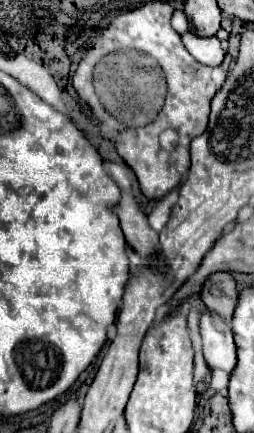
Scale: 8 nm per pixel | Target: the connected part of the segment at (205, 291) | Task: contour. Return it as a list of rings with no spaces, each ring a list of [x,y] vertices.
[[[214,273],[206,279],[202,287],[202,301],[210,311],[216,311],[224,321],[232,323],[238,289],[234,279],[228,273]]]

